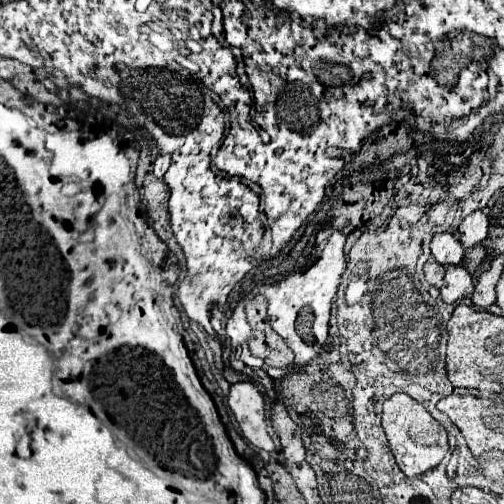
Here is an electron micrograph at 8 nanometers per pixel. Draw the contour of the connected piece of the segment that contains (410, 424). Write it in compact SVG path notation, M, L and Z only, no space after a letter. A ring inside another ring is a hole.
M393 394L385 404L383 404L383 428L391 446L391 452L397 460L397 466L407 474L407 476L421 476L427 470L437 468L447 450L447 432L445 428L411 396L407 394Z

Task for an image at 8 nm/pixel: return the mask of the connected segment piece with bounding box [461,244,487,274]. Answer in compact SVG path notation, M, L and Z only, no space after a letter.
M477 244L477 246L473 246L473 248L467 248L465 250L465 256L463 256L463 260L461 260L461 264L473 274L477 268L479 268L479 264L483 262L483 258L487 256L487 252L485 252L485 248L481 246L481 244Z

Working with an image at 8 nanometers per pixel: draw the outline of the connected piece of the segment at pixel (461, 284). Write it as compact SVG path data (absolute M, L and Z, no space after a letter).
M449 266L445 274L445 286L441 288L441 298L447 304L455 304L473 294L473 278L463 266Z

